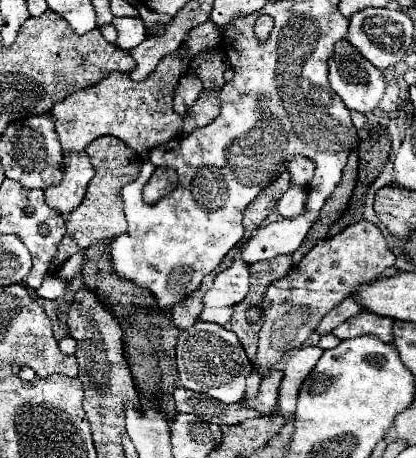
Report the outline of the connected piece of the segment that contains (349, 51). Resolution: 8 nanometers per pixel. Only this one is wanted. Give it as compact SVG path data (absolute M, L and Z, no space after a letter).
M345 39L335 45L335 55L329 59L329 83L333 91L343 99L343 103L359 113L375 111L385 95L385 79L381 71L363 59L363 55L359 55Z

